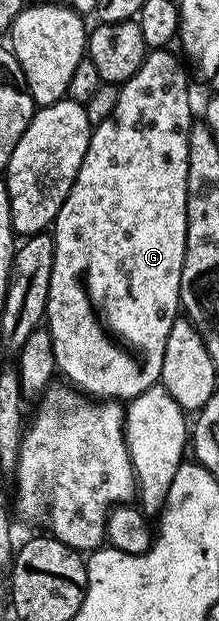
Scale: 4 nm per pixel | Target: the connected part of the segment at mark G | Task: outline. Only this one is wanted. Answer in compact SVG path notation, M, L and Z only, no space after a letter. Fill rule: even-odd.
M168 47L152 49L145 55L142 67L138 67L138 71L134 71L131 79L119 86L118 104L115 105L114 111L110 111L110 119L98 123L93 128L86 159L82 159L82 167L78 167L74 187L70 187L70 195L66 195L66 203L62 203L50 229L54 239L54 267L50 271L46 328L50 331L50 339L54 343L56 368L65 382L71 383L75 388L96 399L115 399L121 403L127 403L159 382L162 355L166 351L166 335L170 335L170 327L176 322L180 309L180 280L186 255L186 231L188 230L186 215L188 136L192 130L194 118L192 118L192 101L188 98L190 73L185 62L179 56L176 58L172 51Z

